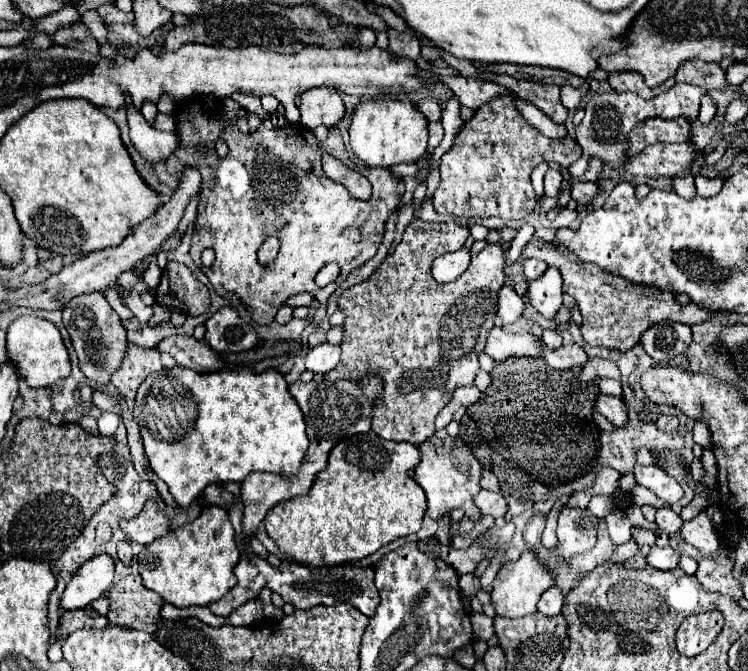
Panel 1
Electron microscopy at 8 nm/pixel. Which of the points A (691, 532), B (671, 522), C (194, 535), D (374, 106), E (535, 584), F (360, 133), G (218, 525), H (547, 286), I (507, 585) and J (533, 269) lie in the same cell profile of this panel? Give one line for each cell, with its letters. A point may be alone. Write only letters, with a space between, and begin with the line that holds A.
A
B
C G
D F
E I
H
J

